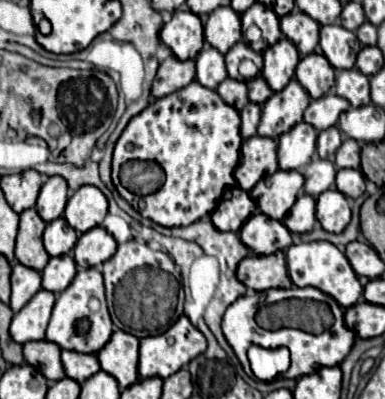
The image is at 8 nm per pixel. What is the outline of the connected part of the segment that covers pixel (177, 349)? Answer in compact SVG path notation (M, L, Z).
M183 315L165 333L141 339L141 347L139 347L139 379L151 379L151 377L167 379L169 375L173 375L179 369L187 367L191 359L205 353L205 347L207 347L207 341L205 341L203 333L197 327L193 327L191 321Z

